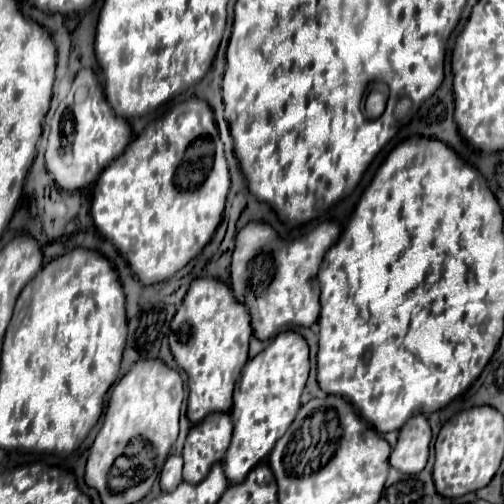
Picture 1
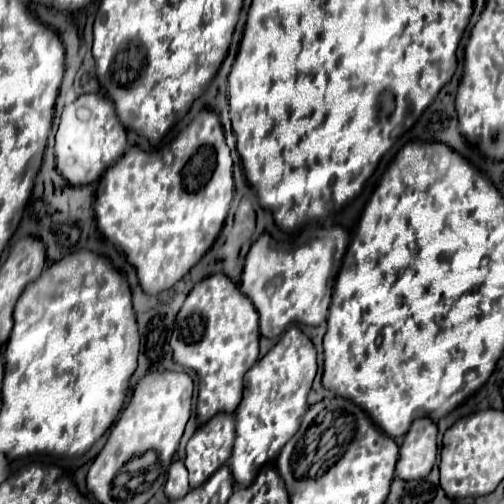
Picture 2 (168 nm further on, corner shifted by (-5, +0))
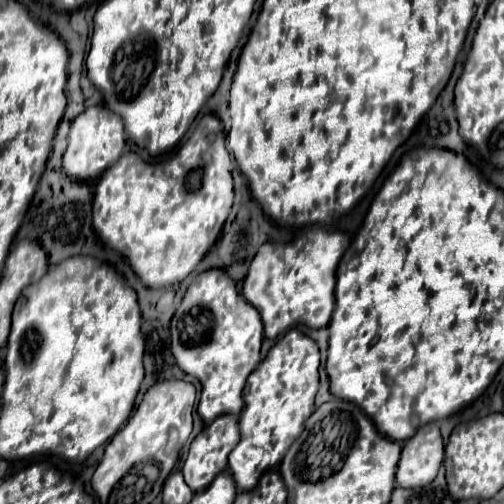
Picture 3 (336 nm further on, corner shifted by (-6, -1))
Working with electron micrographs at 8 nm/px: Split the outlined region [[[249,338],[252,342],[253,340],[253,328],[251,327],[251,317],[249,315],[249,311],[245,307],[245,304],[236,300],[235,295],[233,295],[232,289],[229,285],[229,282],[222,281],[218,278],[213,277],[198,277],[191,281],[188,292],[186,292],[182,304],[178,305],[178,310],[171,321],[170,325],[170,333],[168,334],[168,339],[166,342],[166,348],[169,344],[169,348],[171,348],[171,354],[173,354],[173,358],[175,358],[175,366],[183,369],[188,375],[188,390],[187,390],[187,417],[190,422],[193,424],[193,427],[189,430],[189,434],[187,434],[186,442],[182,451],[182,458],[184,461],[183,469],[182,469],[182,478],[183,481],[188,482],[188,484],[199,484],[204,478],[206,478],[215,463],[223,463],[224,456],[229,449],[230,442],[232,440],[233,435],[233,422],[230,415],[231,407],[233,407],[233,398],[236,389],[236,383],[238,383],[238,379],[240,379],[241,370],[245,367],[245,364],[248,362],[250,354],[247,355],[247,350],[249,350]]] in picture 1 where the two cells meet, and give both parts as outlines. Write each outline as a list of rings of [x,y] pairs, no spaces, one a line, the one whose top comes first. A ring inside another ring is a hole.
[[[198,277],[191,281],[188,292],[186,292],[182,304],[178,305],[178,310],[176,311],[173,321],[171,321],[170,333],[168,334],[166,348],[169,344],[169,348],[171,348],[171,354],[173,354],[175,362],[177,362],[177,364],[173,364],[183,369],[188,375],[189,380],[187,390],[187,417],[193,425],[200,423],[201,420],[205,419],[208,416],[208,414],[212,414],[214,412],[230,413],[231,407],[233,407],[233,398],[236,389],[236,383],[238,383],[241,370],[245,367],[245,364],[248,362],[248,359],[250,357],[250,354],[247,355],[247,350],[249,350],[249,338],[252,342],[253,328],[251,327],[251,317],[249,315],[249,311],[245,307],[245,304],[236,300],[229,282],[222,281],[221,279],[213,277]]]
[[[214,412],[194,424],[182,451],[183,481],[199,484],[215,463],[223,463],[233,435],[230,413]]]

